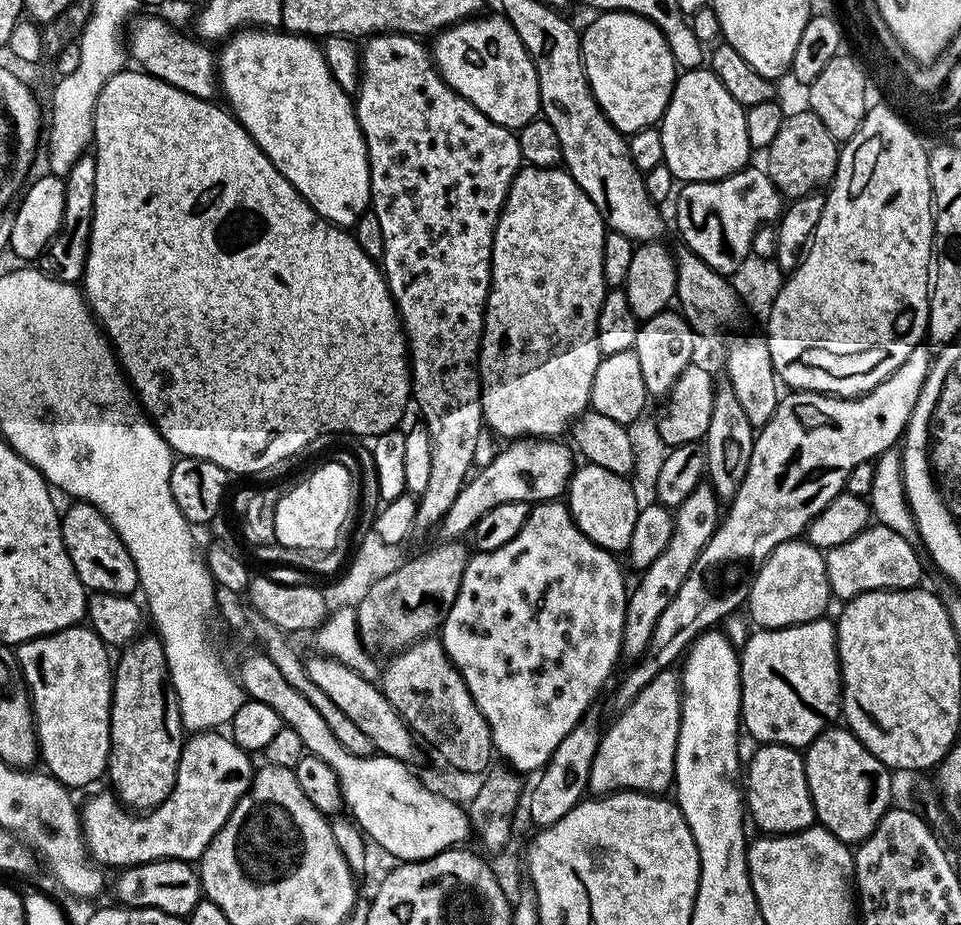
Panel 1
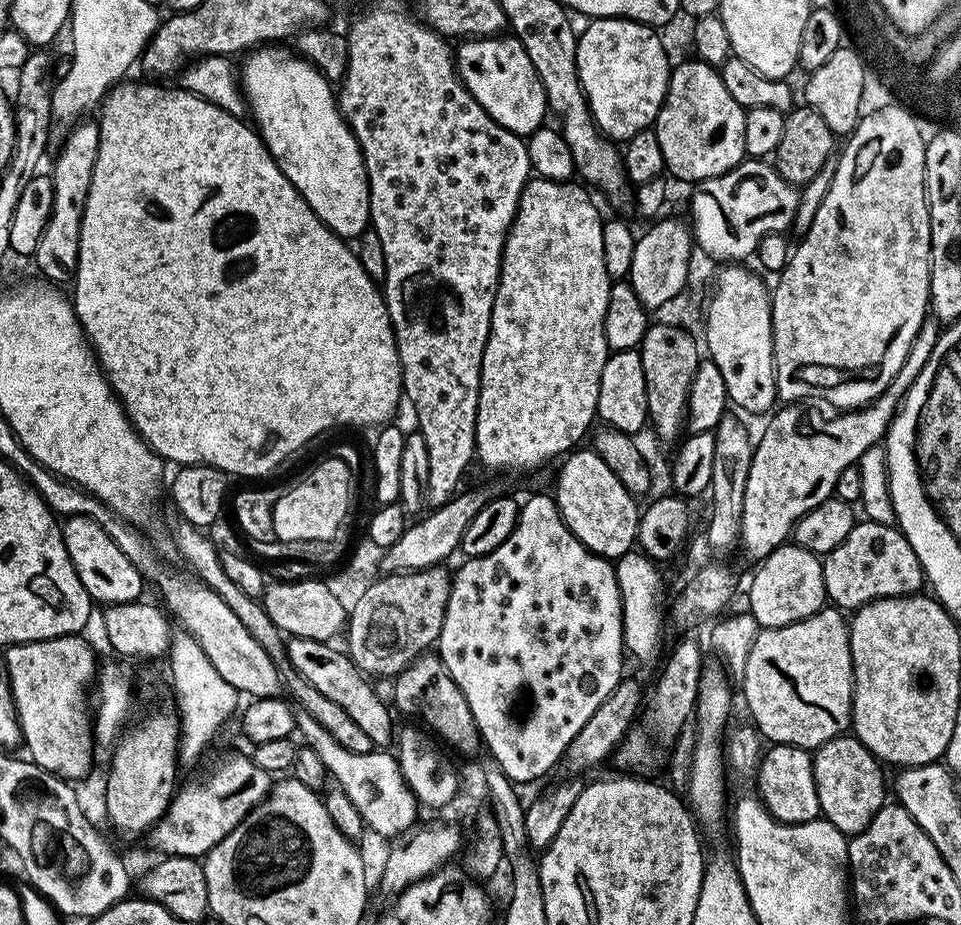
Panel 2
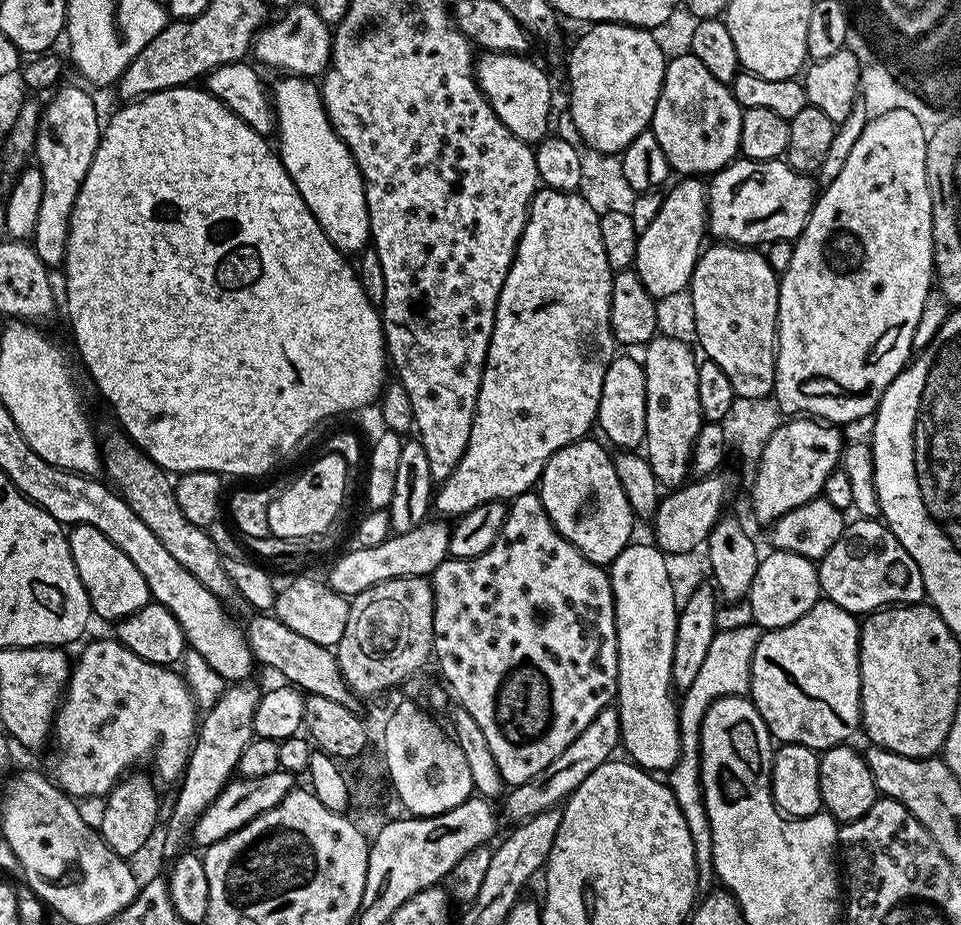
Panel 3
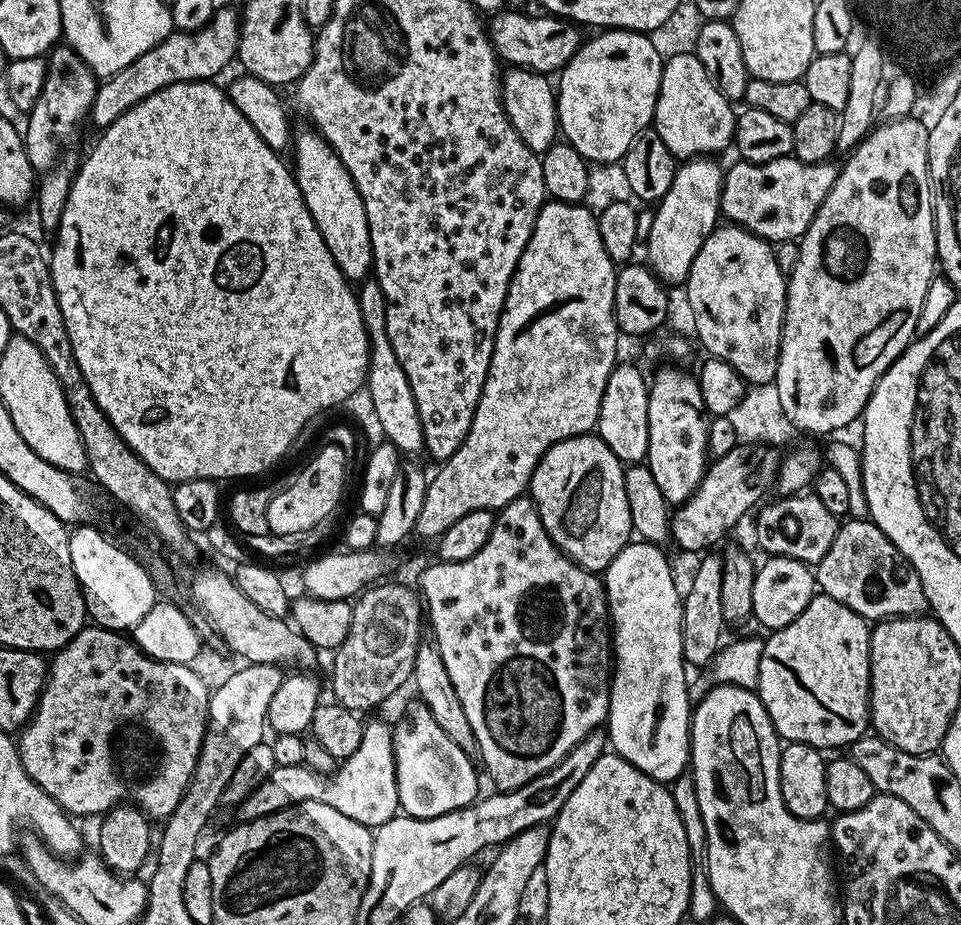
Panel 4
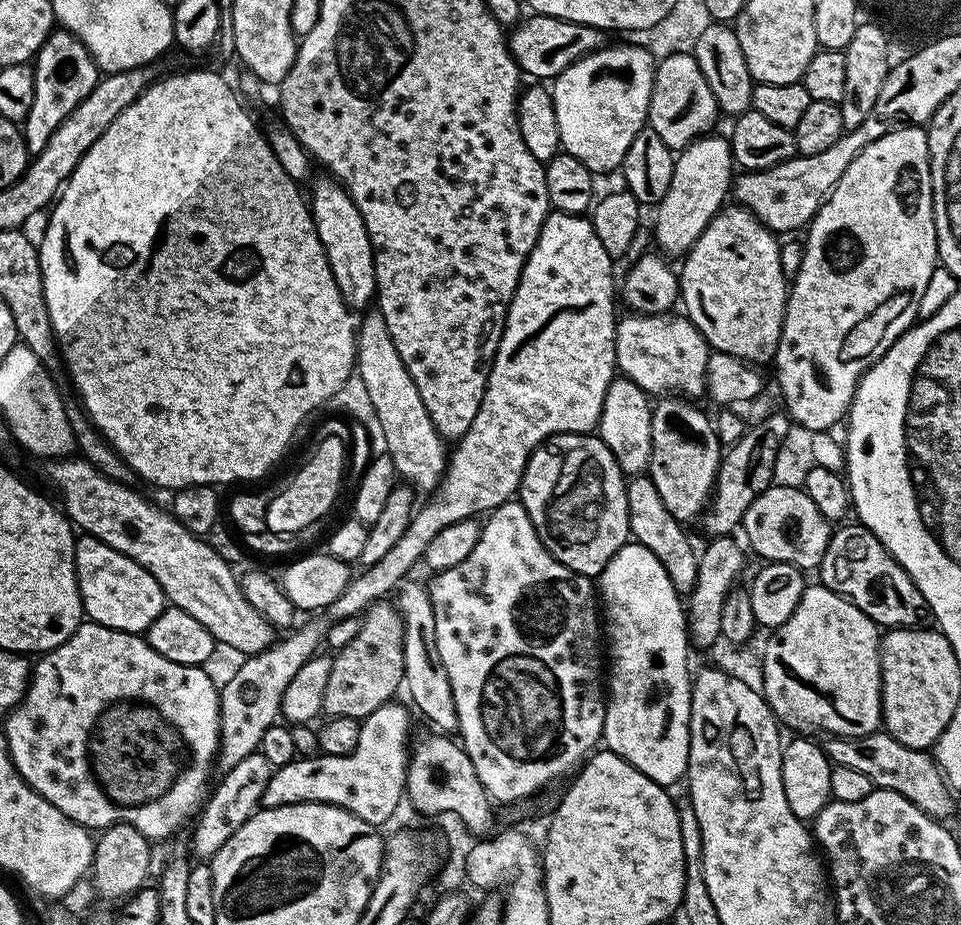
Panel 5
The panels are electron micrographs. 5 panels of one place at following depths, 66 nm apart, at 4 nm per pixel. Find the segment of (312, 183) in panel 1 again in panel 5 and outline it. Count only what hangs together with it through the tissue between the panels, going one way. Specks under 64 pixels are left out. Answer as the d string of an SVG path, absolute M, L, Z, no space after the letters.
M332 178L324 179L328 180L318 181L319 179L317 179L311 185L311 188L313 187L312 196L310 192L312 221L318 230L318 238L322 242L326 258L330 262L330 270L334 274L334 282L338 282L338 290L342 294L342 298L348 304L349 309L357 310L356 308L360 308L359 310L364 310L371 305L368 304L371 300L373 303L374 297L376 296L376 267L374 266L374 254L372 253L370 234L366 230L366 222L362 218L358 206L354 206L354 202L343 184Z

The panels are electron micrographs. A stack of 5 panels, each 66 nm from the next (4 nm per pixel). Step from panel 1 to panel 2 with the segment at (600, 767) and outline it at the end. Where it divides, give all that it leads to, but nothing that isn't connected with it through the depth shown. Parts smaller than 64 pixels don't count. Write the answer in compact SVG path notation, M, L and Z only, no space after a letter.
M680 640L672 648L672 653L668 656L668 661L664 664L664 669L660 672L660 677L656 680L656 685L646 696L646 707L642 712L642 720L644 716L644 728L633 726L629 729L626 737L620 741L619 747L614 753L614 761L616 760L617 769L623 770L628 774L648 774L651 768L656 768L660 764L660 752L651 744L651 740L661 740L662 743L671 745L680 737L680 731L686 727L686 723L693 715L696 699L698 698L698 686L700 685L700 674L706 667L704 656L700 653L700 644L696 640Z

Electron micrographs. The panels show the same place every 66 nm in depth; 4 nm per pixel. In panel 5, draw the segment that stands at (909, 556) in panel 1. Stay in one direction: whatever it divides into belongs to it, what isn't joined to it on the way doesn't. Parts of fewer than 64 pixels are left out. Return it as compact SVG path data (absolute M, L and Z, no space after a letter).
M859 522L845 523L833 531L818 575L819 583L854 602L854 606L858 606L858 610L866 613L877 626L914 628L929 619L926 598L922 598L910 574L906 574L904 567L893 558L890 550L886 550L886 546L882 546L878 537Z

